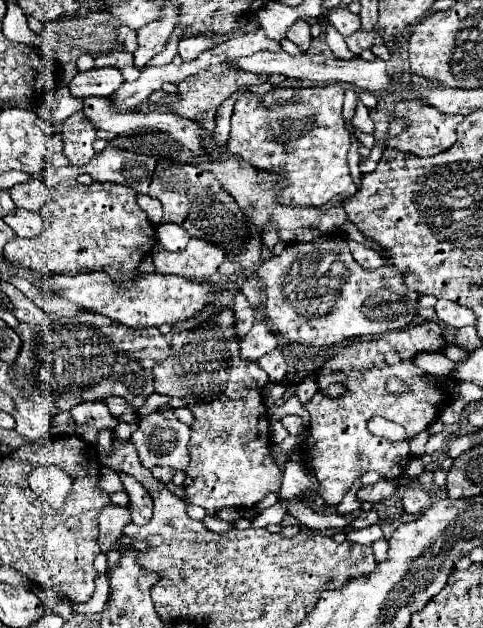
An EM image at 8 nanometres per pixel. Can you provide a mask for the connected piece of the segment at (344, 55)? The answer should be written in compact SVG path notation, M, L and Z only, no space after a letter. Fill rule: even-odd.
M325 20L323 24L325 24L325 42L327 42L329 50L331 50L337 58L341 58L341 60L353 60L355 54L347 48L343 36L341 36L341 34L339 34L327 20Z

